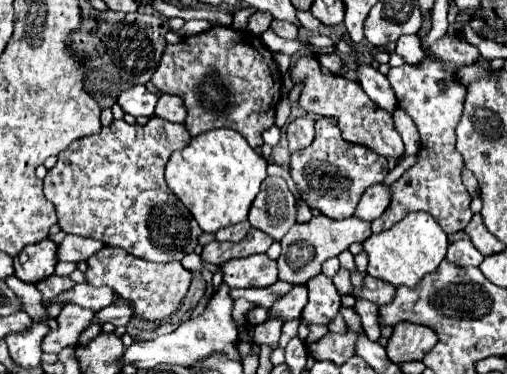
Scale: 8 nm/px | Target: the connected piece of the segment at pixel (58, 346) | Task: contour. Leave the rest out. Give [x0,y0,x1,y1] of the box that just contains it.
[42,304,94,354]

